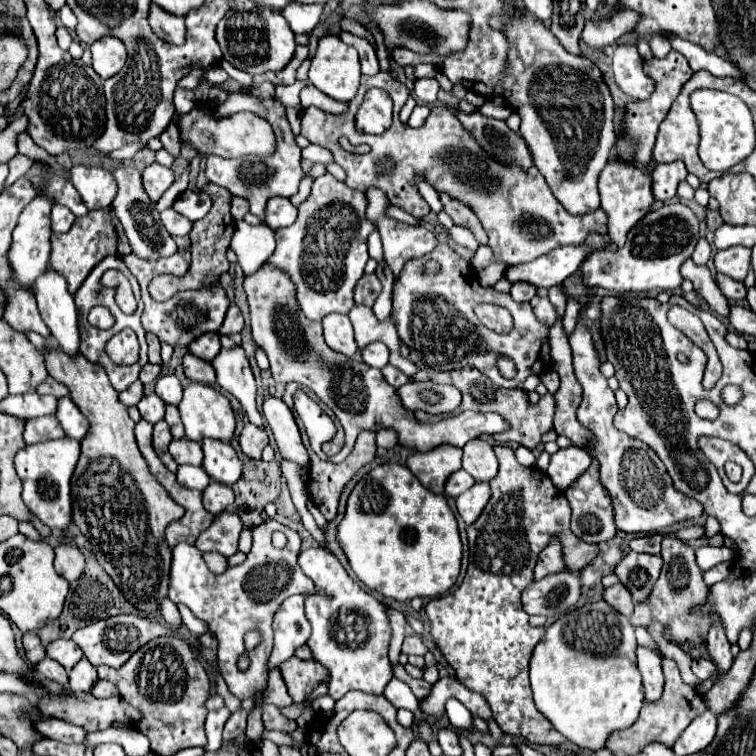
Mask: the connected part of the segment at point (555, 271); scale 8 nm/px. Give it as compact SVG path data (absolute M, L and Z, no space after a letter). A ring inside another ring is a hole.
M591 233L587 235L587 241L583 245L565 245L557 247L547 255L541 255L529 263L513 265L507 269L507 279L511 283L517 281L527 281L533 283L535 287L553 287L563 283L567 277L571 277L577 269L579 263L591 253L605 247L605 233Z

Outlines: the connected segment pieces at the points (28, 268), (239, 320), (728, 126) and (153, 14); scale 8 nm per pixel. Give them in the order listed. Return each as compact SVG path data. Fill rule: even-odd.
M37 193L37 197L31 201L31 205L27 205L19 217L19 223L13 231L13 241L11 247L7 251L7 261L9 265L15 265L15 279L25 279L25 289L29 293L35 291L35 277L39 277L39 273L43 273L43 269L47 269L47 261L49 261L49 237L51 237L51 223L49 223L49 213L51 213L53 203L47 201L47 197L43 197L41 193Z
M233 303L229 307L229 311L227 311L225 323L219 329L219 333L223 333L223 335L235 335L235 333L241 333L241 329L243 329L243 315L241 315L239 307Z
M701 89L690 96L691 107L697 115L699 127L701 127L701 143L698 153L707 169L713 171L727 171L735 163L743 161L747 155L755 149L755 125L749 107L735 95L713 91L713 89Z
M151 3L149 9L149 25L157 37L169 41L173 45L181 45L185 41L185 19L167 13L163 7Z

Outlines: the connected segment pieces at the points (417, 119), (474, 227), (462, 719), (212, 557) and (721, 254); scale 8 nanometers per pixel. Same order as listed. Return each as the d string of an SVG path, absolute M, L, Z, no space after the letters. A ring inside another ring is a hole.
M417 105L417 107L413 109L413 113L411 113L409 125L411 125L411 127L421 127L421 125L427 121L429 114L430 108L427 107L427 105Z
M439 193L439 199L441 199L441 203L443 203L443 211L445 211L455 223L459 223L459 225L469 225L471 231L475 233L475 237L479 239L479 243L481 243L481 245L487 243L487 233L485 233L485 229L481 227L479 219L475 217L475 213L473 213L471 209L467 209L463 203L457 203L453 197L447 199L445 193Z
M449 699L447 701L447 717L449 717L449 723L455 731L459 733L471 733L475 731L475 725L473 725L473 715L469 713L469 709L465 709L457 699Z
M205 553L203 559L211 573L223 573L227 569L227 557L223 557L221 553Z
M731 247L721 249L715 255L715 269L727 277L733 277L735 281L743 281L749 271L751 261L751 249L749 247Z

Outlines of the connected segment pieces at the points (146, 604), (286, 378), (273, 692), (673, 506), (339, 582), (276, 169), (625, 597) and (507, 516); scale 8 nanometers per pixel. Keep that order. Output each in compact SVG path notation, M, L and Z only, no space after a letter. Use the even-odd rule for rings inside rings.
M51 347L45 351L47 373L67 385L73 403L81 409L81 413L89 421L89 431L81 439L81 457L75 467L71 479L71 503L73 503L73 523L87 537L89 549L95 553L99 565L119 587L123 597L133 603L143 617L159 619L161 617L161 599L169 593L169 571L171 571L171 547L165 541L165 529L169 523L179 521L183 517L183 507L177 505L167 491L157 483L157 479L149 473L149 467L137 447L133 429L135 421L127 415L127 407L119 401L117 391L111 387L105 369L101 365L89 363L83 355L69 357L59 347Z
M263 265L255 275L245 277L245 293L251 309L251 327L253 327L255 345L265 349L275 381L281 383L297 381L307 385L341 421L347 443L337 453L337 457L331 457L331 463L343 461L353 449L351 441L355 445L357 435L365 429L375 429L375 431L383 427L393 429L397 433L399 445L415 451L429 451L443 443L451 443L461 449L467 441L477 439L483 433L507 431L507 421L503 421L503 417L499 417L497 413L493 413L493 419L489 419L485 413L463 411L459 415L441 419L437 423L419 423L413 417L413 413L401 405L397 389L383 379L379 369L373 369L363 361L339 355L337 351L327 347L323 339L321 323L313 323L303 315L303 311L295 301L295 287L283 271L271 265ZM287 317L295 321L301 343L293 343L293 339L287 339Z
M275 667L269 673L269 685L267 685L267 691L265 691L262 701L277 705L277 707L289 707L293 703L289 693L287 693L287 687L285 687L285 681L283 681L279 667Z
M577 325L573 335L569 337L569 345L573 349L575 377L583 387L583 401L577 409L577 419L593 435L593 441L587 443L585 449L589 451L591 459L599 463L599 479L603 487L609 491L617 529L631 535L649 533L649 531L665 531L671 523L701 515L703 507L699 507L695 499L683 497L683 493L675 489L657 453L649 445L641 443L639 439L633 439L627 433L615 429L613 417L617 415L617 401L613 391L607 385L607 379L599 373L599 359L593 349L589 331Z
M305 549L299 555L303 573L313 579L317 593L305 601L305 613L311 623L311 637L307 641L315 661L325 665L331 673L329 695L339 699L347 691L363 691L381 695L385 685L393 679L393 669L387 657L391 629L387 623L385 607L373 595L363 591L343 569L335 555L323 549ZM361 627L367 629L363 639ZM359 631L359 633L357 633Z
M233 91L227 95L227 101L217 105L217 113L219 115L231 115L237 111L253 111L257 115L263 115L277 137L277 149L271 157L243 157L243 159L221 159L211 155L207 159L207 167L205 167L205 175L211 183L221 185L225 189L229 189L229 193L233 195L241 195L251 203L251 213L255 213L257 217L263 219L263 211L265 211L265 203L269 197L273 195L293 195L297 193L299 181L303 177L301 173L301 149L295 143L295 137L291 133L289 121L285 117L285 107L277 101L277 99L259 99L255 95L247 95L243 91Z
M615 583L615 585L607 587L605 593L603 593L603 599L611 607L615 607L619 613L623 613L625 617L629 617L633 613L633 609L635 609L631 593L627 593L627 587L623 587L623 583Z
M495 445L495 453L499 459L499 473L489 481L493 495L487 507L483 509L483 513L479 515L479 519L467 527L471 555L469 555L469 569L465 573L465 579L453 593L431 599L425 605L425 611L431 621L431 635L437 649L441 651L445 661L453 667L457 679L465 687L481 693L489 701L493 719L497 721L501 731L513 737L523 737L533 745L559 745L559 743L565 743L567 739L537 711L531 697L529 659L531 659L533 647L543 639L545 627L529 625L529 615L521 605L521 593L533 581L533 567L535 567L537 555L551 543L551 537L559 537L563 559L571 571L581 571L583 567L587 567L599 555L599 547L589 545L571 533L569 503L555 489L555 485L543 471L539 471L537 467L523 467L515 459L515 453L511 447Z

